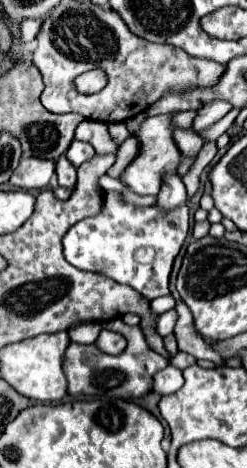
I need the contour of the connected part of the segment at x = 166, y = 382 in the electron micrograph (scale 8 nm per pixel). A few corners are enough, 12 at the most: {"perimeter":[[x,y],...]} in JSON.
{"perimeter":[[172,364],[154,374],[152,392],[174,394],[184,384]]}

